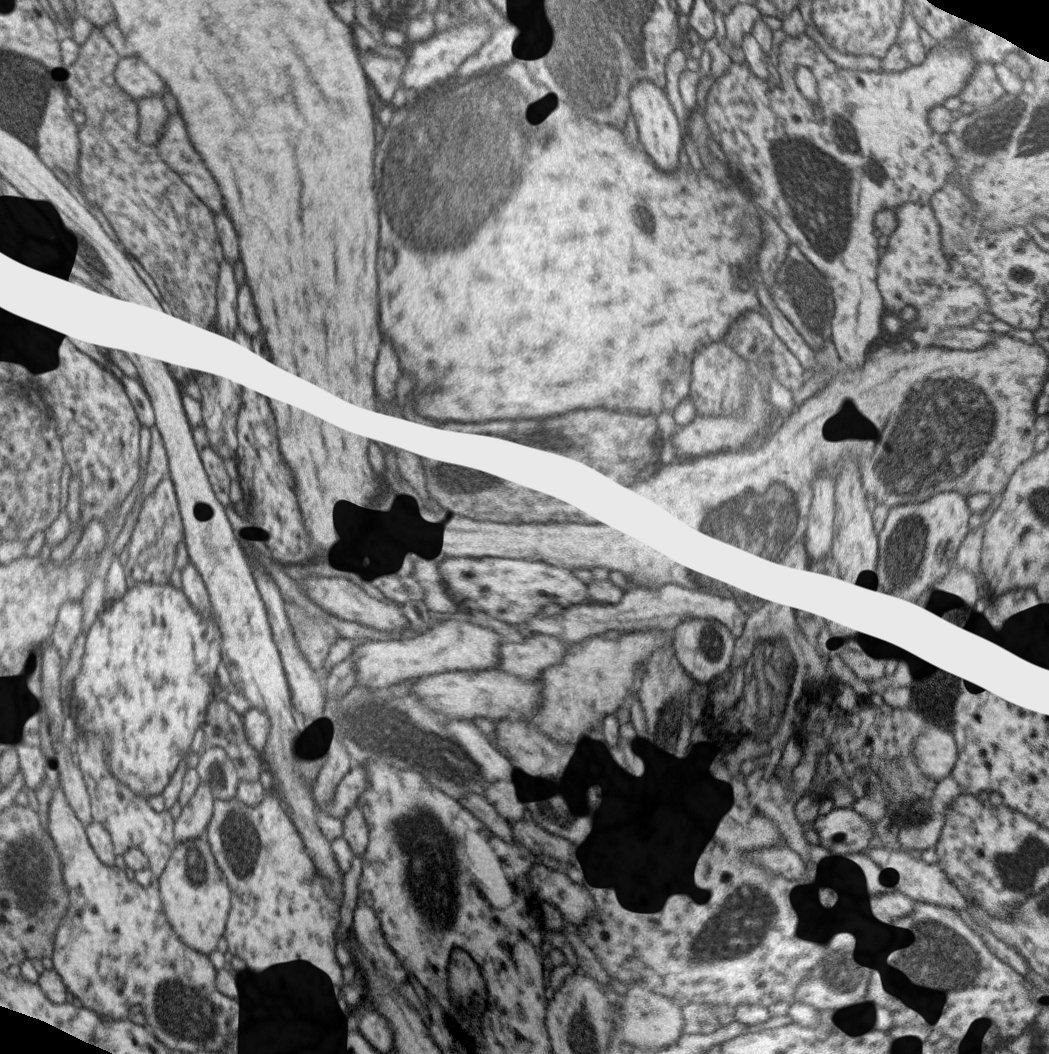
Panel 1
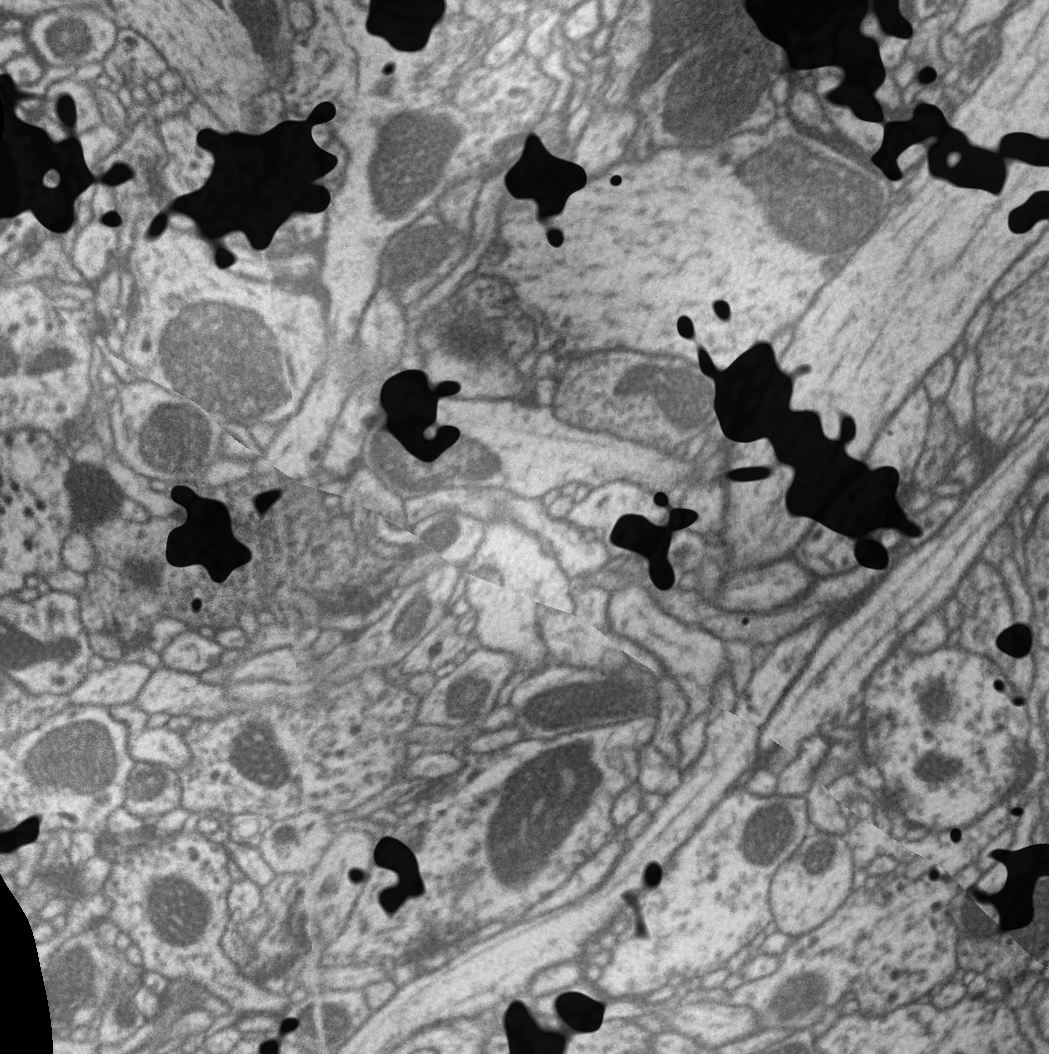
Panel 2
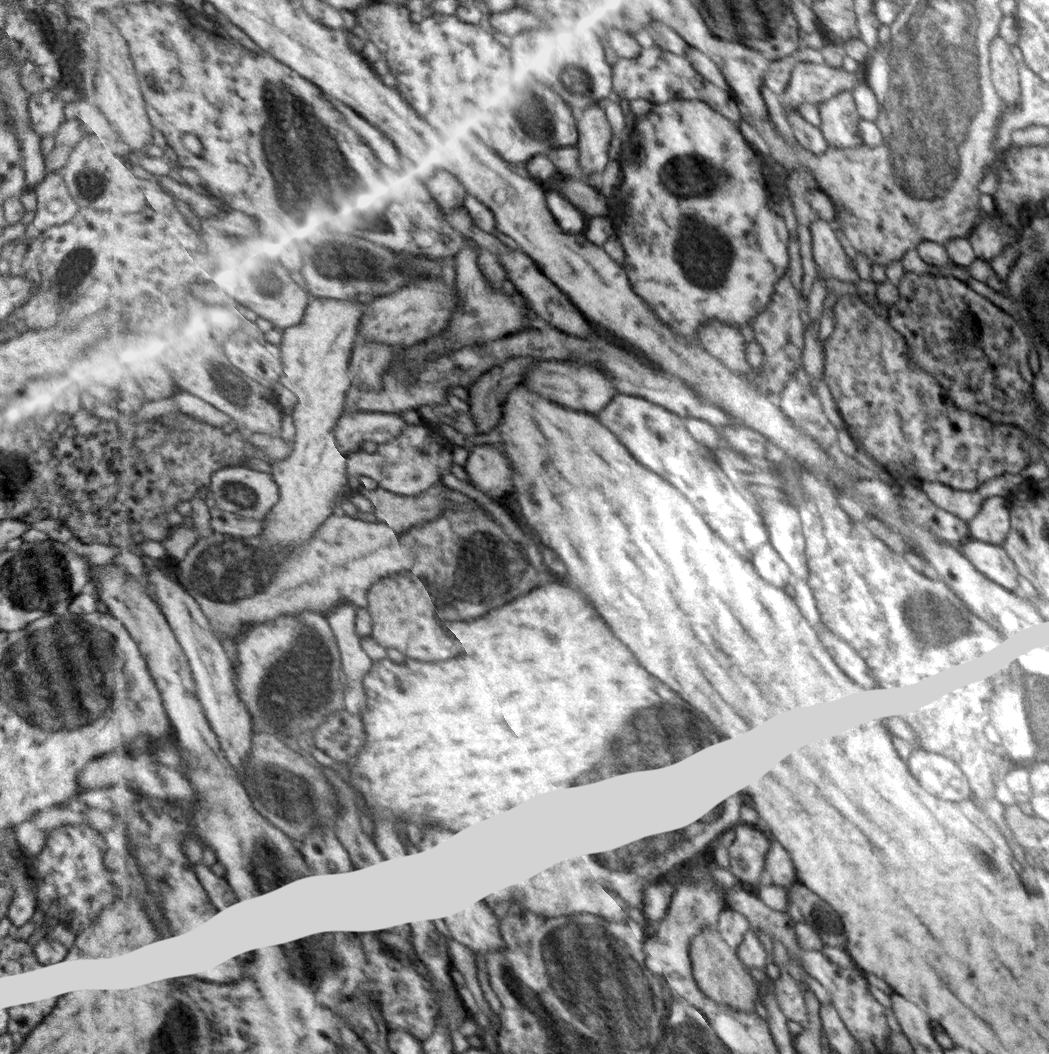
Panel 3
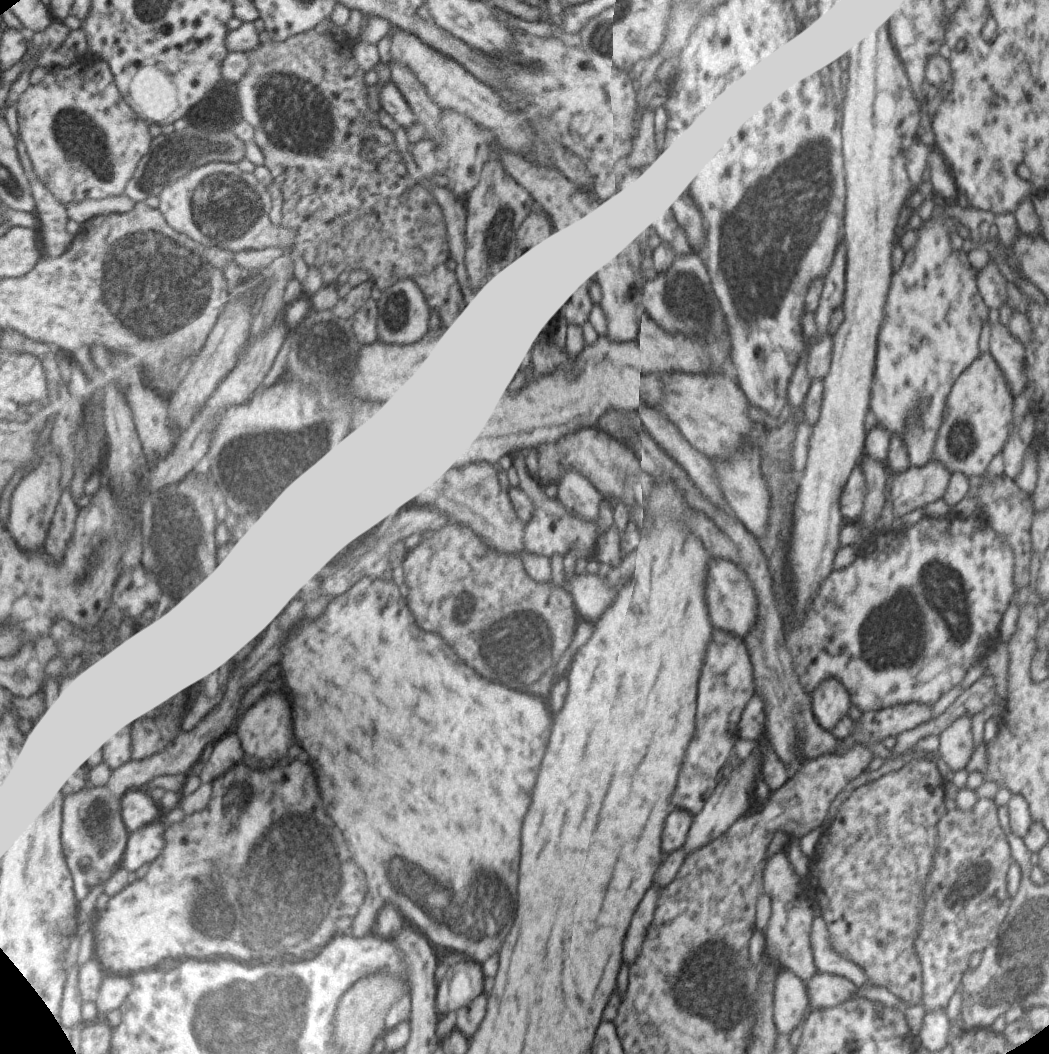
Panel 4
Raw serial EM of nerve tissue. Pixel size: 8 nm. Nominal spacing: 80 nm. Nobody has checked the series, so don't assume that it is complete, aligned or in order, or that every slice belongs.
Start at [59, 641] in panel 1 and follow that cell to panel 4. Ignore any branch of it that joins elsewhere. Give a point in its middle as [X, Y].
[955, 745]

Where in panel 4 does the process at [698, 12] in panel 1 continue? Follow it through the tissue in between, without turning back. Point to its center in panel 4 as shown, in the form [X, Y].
[139, 811]

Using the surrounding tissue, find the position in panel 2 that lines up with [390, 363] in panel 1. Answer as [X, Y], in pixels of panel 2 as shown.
[784, 330]

